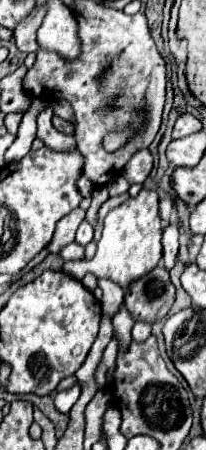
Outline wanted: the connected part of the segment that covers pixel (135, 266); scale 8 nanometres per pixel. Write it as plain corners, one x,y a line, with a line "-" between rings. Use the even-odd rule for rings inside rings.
143,189
137,197
131,197
123,205
109,211
103,223
103,237
97,243
97,255
91,260
66,261
62,270
79,280
90,272
97,277
107,277
127,289
129,283
157,267
163,255
161,233
163,227
159,217
159,195
153,189

